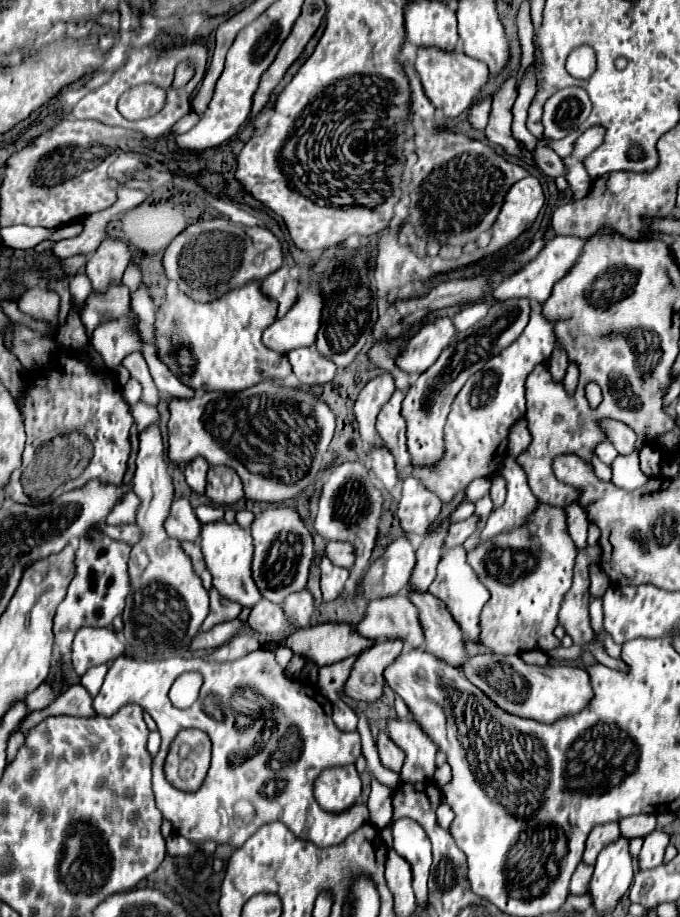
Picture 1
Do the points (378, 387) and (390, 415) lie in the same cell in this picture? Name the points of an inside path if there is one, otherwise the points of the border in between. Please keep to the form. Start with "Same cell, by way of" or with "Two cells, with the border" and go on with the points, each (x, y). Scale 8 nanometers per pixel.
Two cells, with the border (384, 446), (384, 442), (382, 438), (379, 438), (375, 428), (376, 419), (382, 405), (390, 400), (390, 397), (397, 389)

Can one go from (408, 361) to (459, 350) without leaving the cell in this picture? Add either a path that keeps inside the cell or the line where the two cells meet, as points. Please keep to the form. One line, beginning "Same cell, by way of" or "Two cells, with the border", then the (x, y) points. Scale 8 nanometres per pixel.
Two cells, with the border (420, 375), (434, 365), (436, 359), (449, 346), (449, 342), (457, 333)

